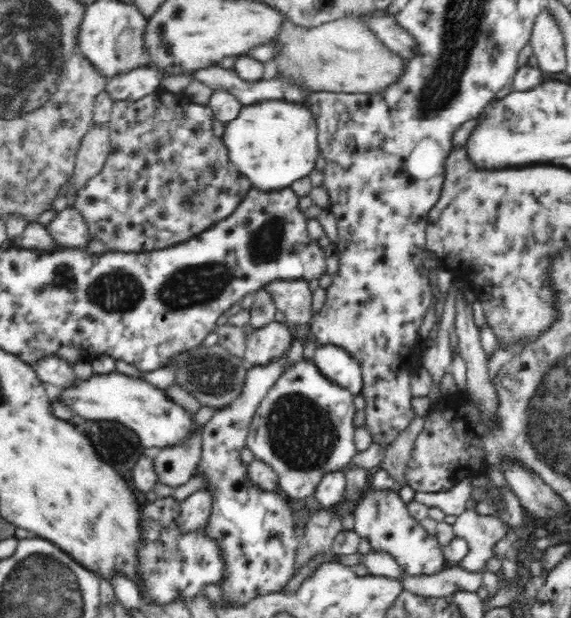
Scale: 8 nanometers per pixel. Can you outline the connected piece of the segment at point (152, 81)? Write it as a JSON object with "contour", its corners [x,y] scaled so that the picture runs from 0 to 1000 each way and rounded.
{"contour":[[[238,108],[191,125],[184,146],[201,162],[245,163],[284,142],[282,117],[266,108]]]}

